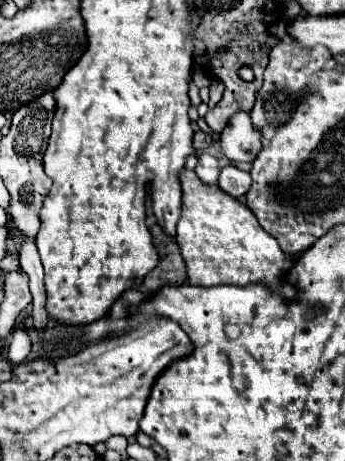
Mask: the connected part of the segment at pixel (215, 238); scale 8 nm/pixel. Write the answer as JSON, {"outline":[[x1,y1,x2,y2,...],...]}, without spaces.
{"outline":[[192,170,180,172,182,182,182,216,178,222,176,242,188,268,188,282,196,286,248,286,266,284,272,294,292,300,298,290,288,282,288,272,296,264,290,254,284,254,280,244,258,224,250,208,228,196,218,184,204,186]]}

